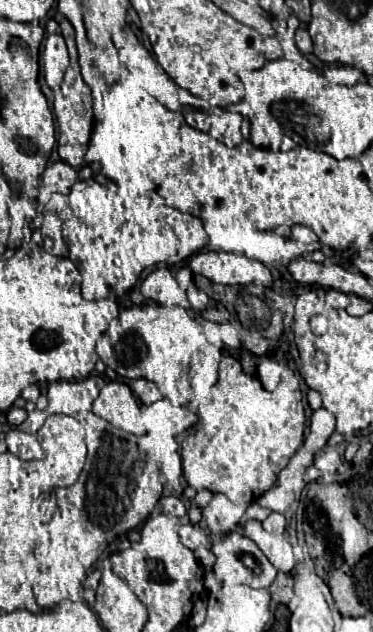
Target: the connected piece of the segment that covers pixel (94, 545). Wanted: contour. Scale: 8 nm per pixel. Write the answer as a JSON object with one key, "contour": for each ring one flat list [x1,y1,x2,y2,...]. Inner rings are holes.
{"contour":[[72,380,52,382,48,388,46,412,30,412,20,424,24,432,38,432,44,416,68,414,80,420,86,428,88,460,82,476,74,486,56,490,56,512,50,522,42,526,36,540,36,560,40,564,38,586,34,586,34,598,40,608,50,608,62,600,80,600,82,582,92,570,94,562,112,546,112,542,132,530,136,530,154,510,162,496,160,472,156,466,158,442,154,434,144,432,140,436,114,430,106,420,92,412,92,402,98,398,96,380]]}

